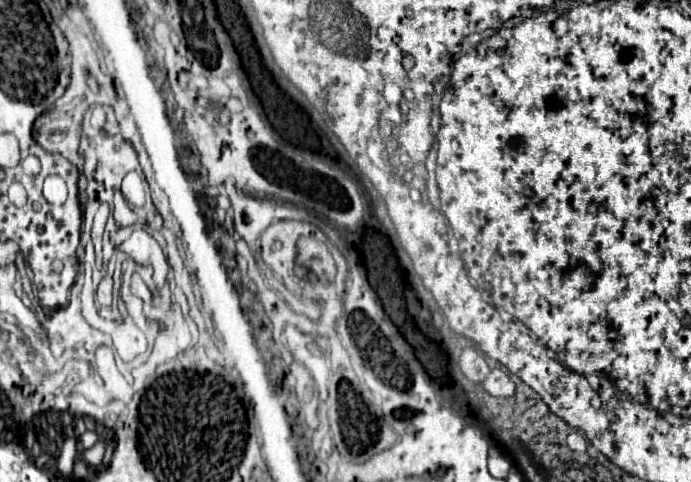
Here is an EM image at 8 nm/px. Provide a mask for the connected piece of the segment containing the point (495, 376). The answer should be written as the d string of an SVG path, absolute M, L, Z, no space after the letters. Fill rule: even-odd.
M500 368L492 370L492 372L486 376L486 380L482 382L482 386L484 386L484 390L490 392L492 396L512 396L512 394L514 394L514 382L512 382L510 376L508 376L504 370L500 370Z

